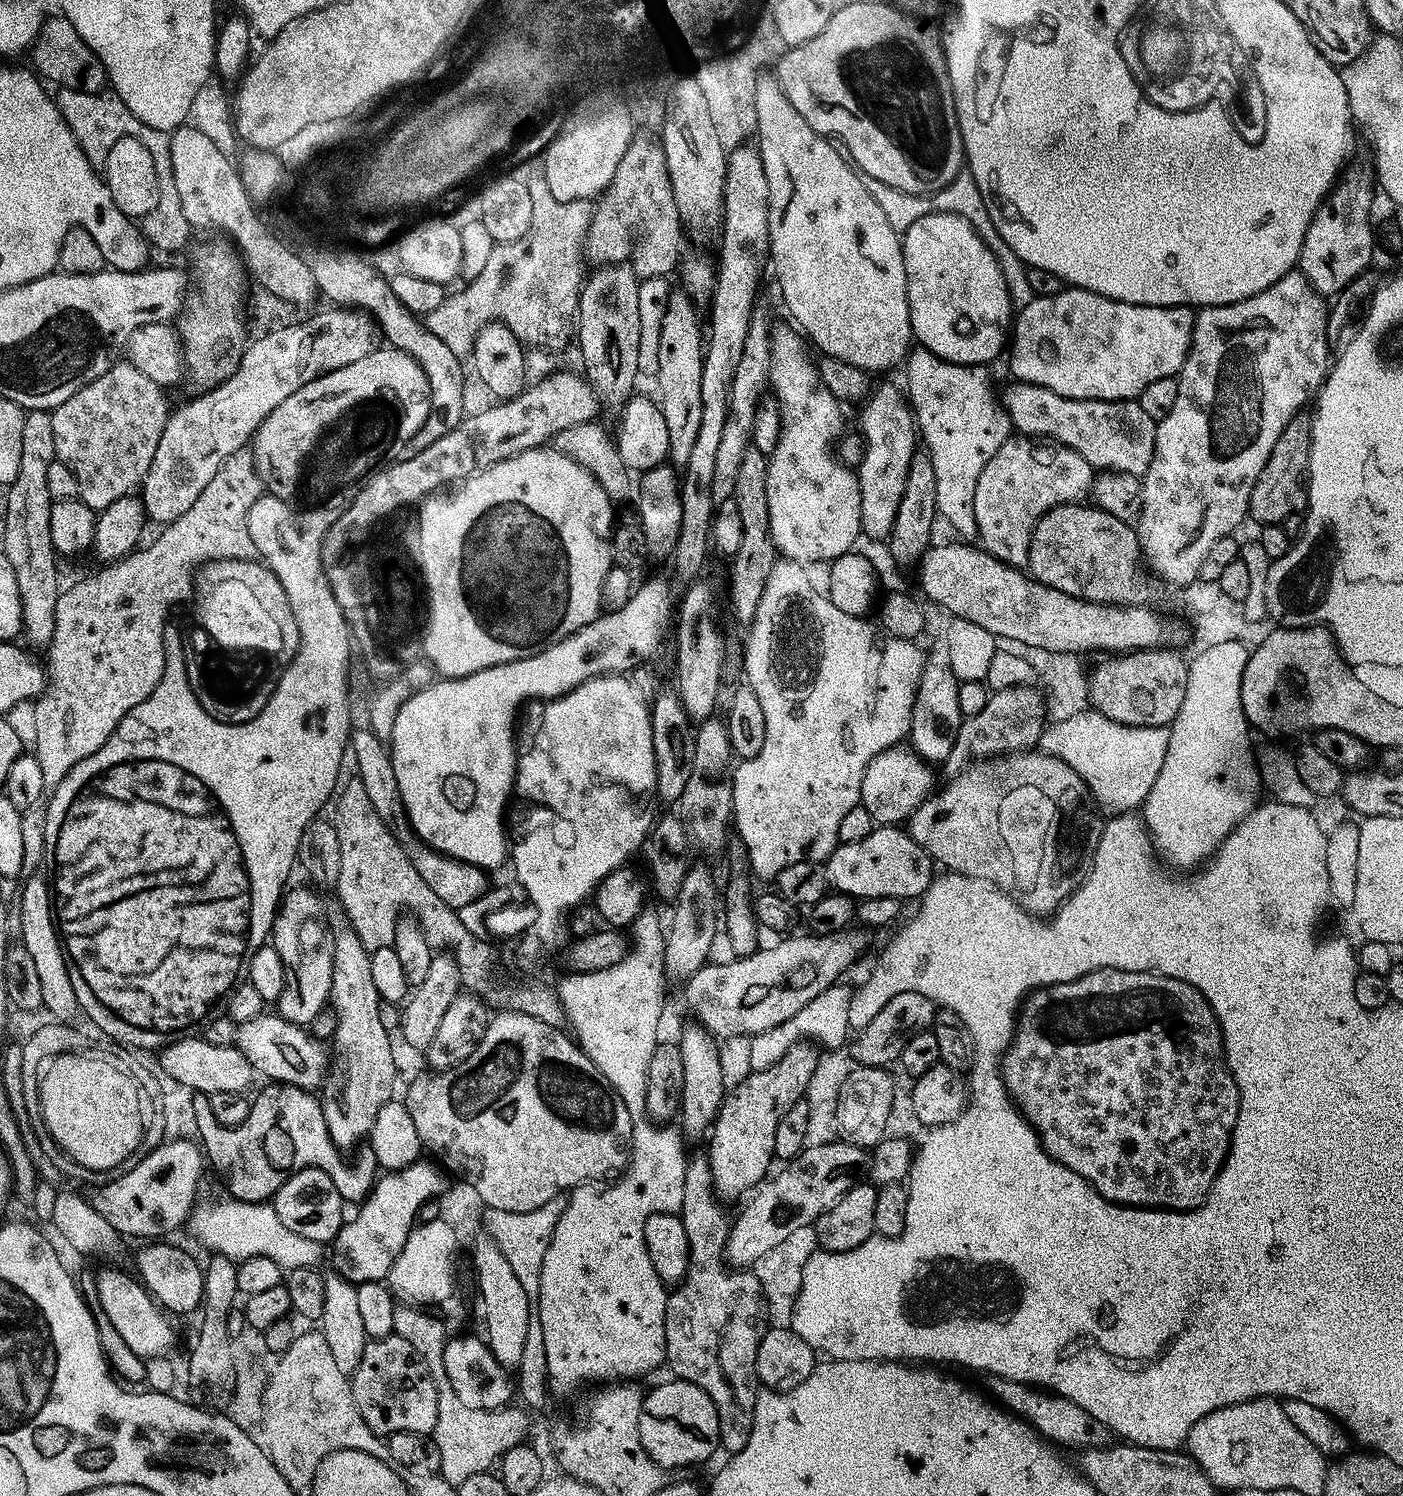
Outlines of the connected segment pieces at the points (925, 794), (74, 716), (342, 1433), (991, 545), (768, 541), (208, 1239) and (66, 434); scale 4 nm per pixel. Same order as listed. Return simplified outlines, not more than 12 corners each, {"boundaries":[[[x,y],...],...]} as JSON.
{"boundaries":[[[911,747],[879,752],[861,807],[896,826],[929,799],[931,765]],[[251,451],[149,548],[61,591],[35,701],[45,789],[164,669],[194,570],[257,555]],[[323,1332],[281,1355],[258,1425],[282,1475],[338,1448],[393,1463]],[[1009,436],[978,474],[976,534],[1012,568],[1037,522],[1091,493],[1094,469]],[[748,447],[734,499],[742,546],[732,568],[736,620],[751,625],[778,553],[768,456]],[[268,1202],[197,1205],[188,1230],[233,1262],[317,1267],[323,1245]],[[133,364],[51,409],[97,510],[143,485],[170,415]]]}

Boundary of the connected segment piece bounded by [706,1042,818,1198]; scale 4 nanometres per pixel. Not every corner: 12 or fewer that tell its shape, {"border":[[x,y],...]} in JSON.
{"border":[[801,1042],[725,1095],[706,1155],[721,1198],[769,1175],[775,1127],[805,1099]]}

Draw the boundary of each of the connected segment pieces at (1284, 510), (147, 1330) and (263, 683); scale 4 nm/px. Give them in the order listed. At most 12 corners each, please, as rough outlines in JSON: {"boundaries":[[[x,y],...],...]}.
{"boundaries":[[[1309,417],[1282,430],[1248,516],[1278,524],[1306,508]],[[94,1276],[110,1326],[141,1358],[168,1356],[176,1332],[139,1279]],[[211,642],[188,656],[206,714],[257,716],[276,689],[273,661]]]}

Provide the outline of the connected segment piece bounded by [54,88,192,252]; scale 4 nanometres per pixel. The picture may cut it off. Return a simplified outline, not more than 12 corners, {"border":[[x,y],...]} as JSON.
{"border":[[60,88],[54,101],[96,171],[124,137],[151,151],[158,205],[141,219],[153,249],[192,234],[170,154],[115,93]]}

